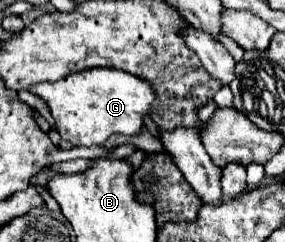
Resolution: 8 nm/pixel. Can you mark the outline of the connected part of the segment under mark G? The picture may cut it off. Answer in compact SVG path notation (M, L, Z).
M106 67L86 69L54 83L38 83L30 91L48 103L62 139L84 147L104 145L112 135L138 135L156 101L154 89L142 77Z

